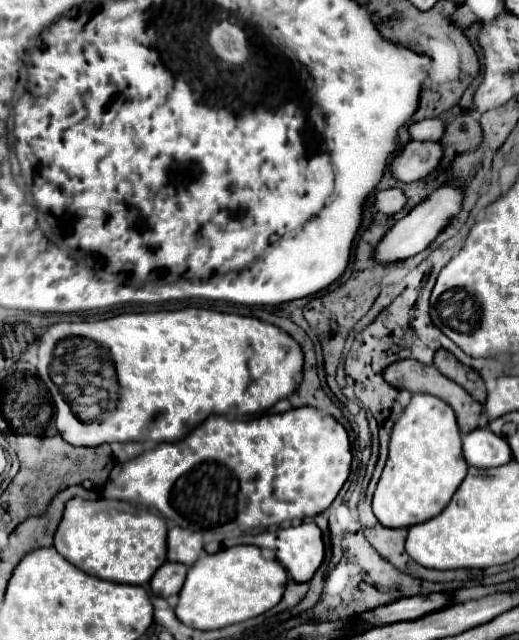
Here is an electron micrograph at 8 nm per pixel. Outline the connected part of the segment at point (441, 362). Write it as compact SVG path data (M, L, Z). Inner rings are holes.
M439 350L437 354L435 354L435 368L443 374L443 376L447 376L447 378L451 378L453 382L457 382L459 386L463 386L473 398L477 398L477 400L485 400L485 396L479 396L479 394L475 394L475 382L469 378L469 374L467 374L467 366L463 366L455 356L451 356L447 350Z

